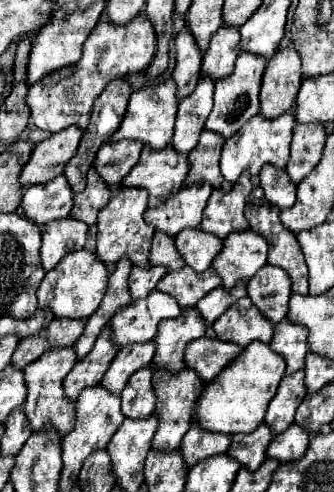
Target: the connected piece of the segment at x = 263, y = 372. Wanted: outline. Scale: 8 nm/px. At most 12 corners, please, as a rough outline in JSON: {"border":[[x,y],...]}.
{"border":[[253,341],[207,383],[195,421],[217,433],[263,423],[285,361]]}

